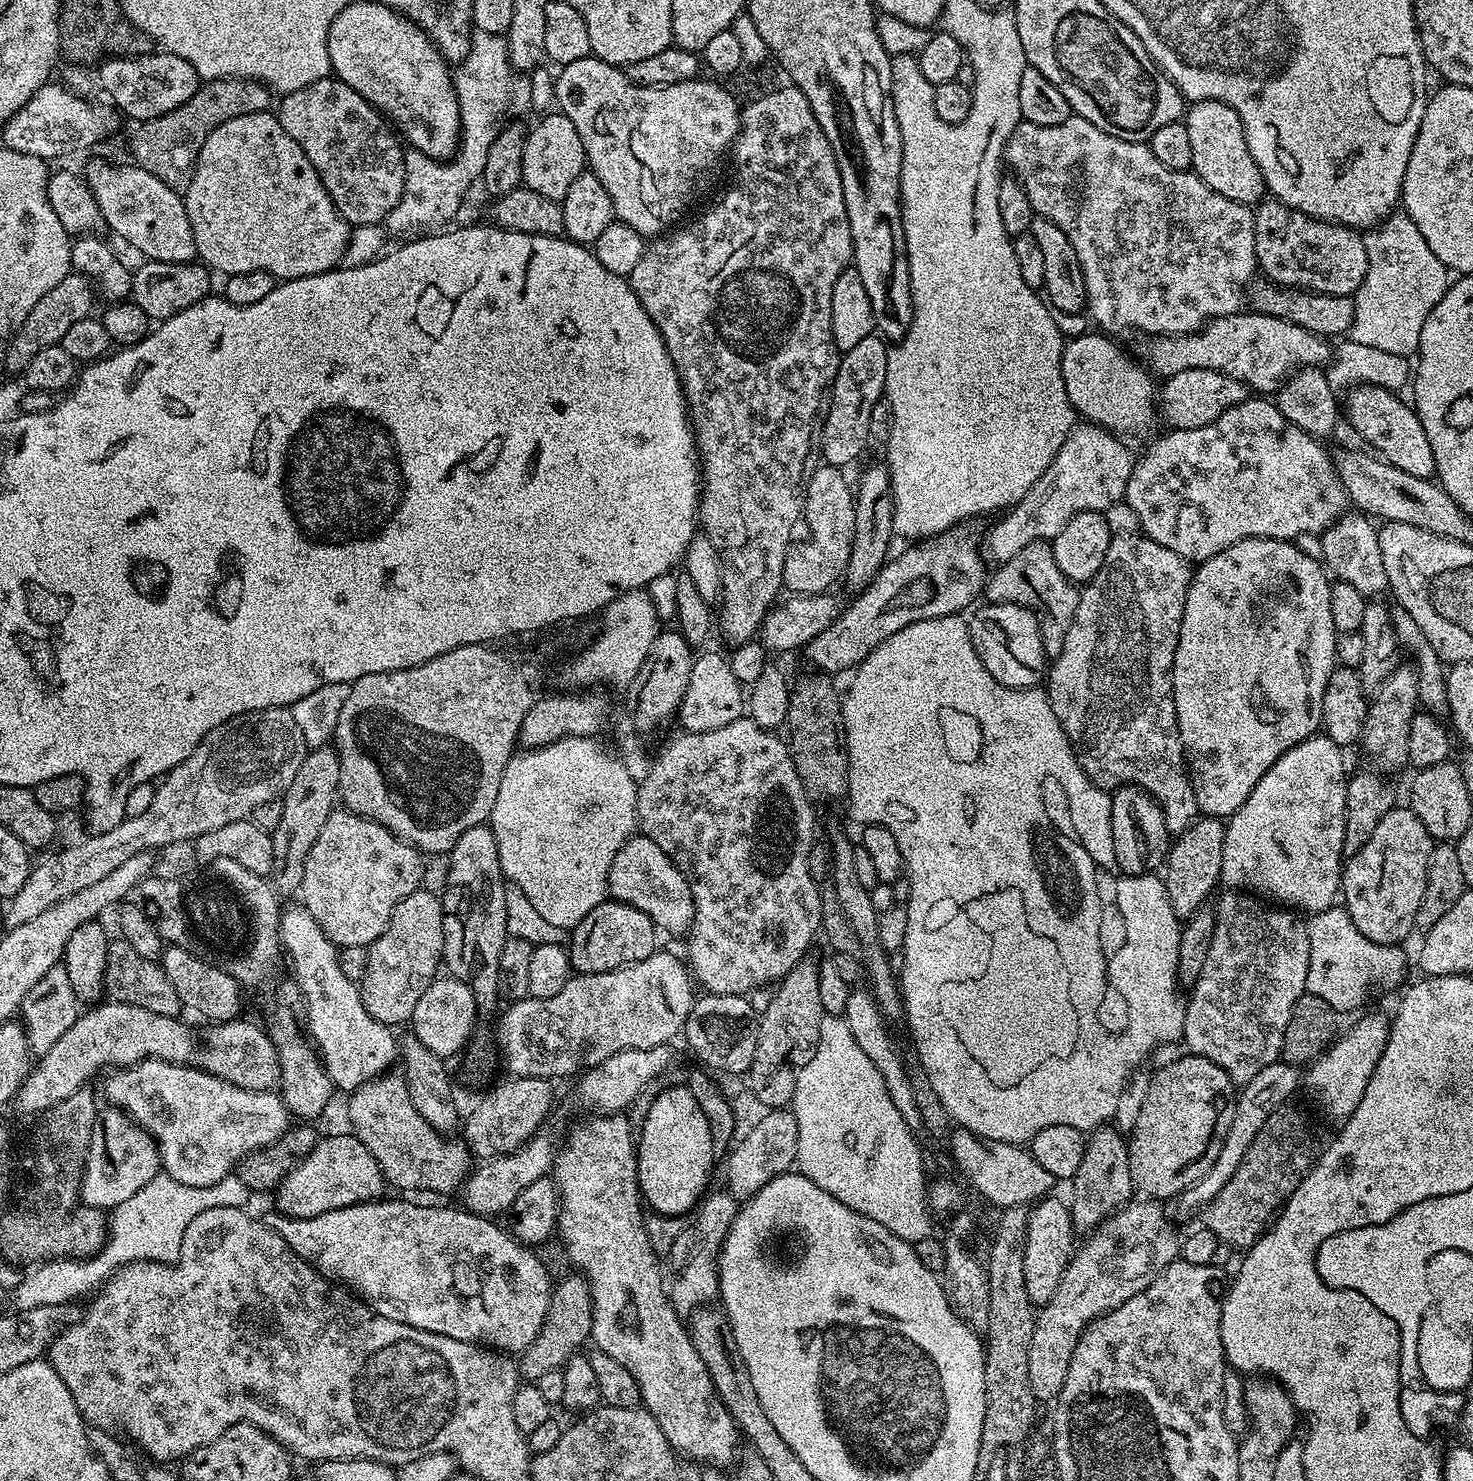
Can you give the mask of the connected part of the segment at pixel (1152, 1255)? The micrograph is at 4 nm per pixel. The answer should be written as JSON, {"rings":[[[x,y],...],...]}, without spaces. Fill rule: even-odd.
{"rings":[[[1140,1198],[1129,1202],[1118,1211],[1103,1220],[1097,1228],[1087,1233],[1084,1245],[1073,1251],[1066,1270],[1062,1274],[1062,1282],[1058,1282],[1058,1290],[1050,1297],[1050,1302],[1039,1305],[1034,1322],[1034,1338],[1030,1338],[1030,1390],[1035,1394],[1037,1401],[1055,1401],[1062,1390],[1062,1382],[1066,1382],[1066,1370],[1070,1370],[1070,1358],[1074,1354],[1074,1346],[1082,1338],[1089,1324],[1098,1316],[1104,1316],[1112,1308],[1122,1306],[1130,1298],[1145,1292],[1181,1255],[1181,1233],[1176,1233],[1174,1225],[1168,1221],[1168,1216],[1163,1212],[1159,1203],[1148,1198]]]}

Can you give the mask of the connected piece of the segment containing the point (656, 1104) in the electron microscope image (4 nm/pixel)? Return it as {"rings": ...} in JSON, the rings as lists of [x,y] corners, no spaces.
{"rings":[[[687,1086],[658,1093],[644,1116],[644,1125],[638,1128],[636,1173],[643,1203],[664,1216],[691,1213],[709,1187],[712,1163],[710,1126],[706,1126],[706,1118],[698,1102],[694,1102],[694,1094],[690,1094]]]}

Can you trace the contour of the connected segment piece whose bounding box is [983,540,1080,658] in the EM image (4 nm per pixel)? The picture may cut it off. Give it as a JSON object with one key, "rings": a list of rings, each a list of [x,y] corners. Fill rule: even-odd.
{"rings":[[[1035,540],[1014,558],[1003,561],[996,573],[987,577],[983,595],[993,604],[1017,604],[1023,608],[1029,608],[1036,616],[1040,627],[1040,637],[1044,647],[1044,655],[1055,658],[1062,654],[1062,646],[1066,646],[1066,634],[1070,625],[1074,622],[1074,614],[1078,614],[1078,602],[1080,601],[1080,588],[1058,570],[1054,562],[1052,545],[1047,540]]]}

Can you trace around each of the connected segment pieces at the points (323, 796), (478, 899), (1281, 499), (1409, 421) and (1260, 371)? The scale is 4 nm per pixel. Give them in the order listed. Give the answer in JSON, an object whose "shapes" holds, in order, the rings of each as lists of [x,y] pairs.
{"shapes":[[[[329,745],[321,748],[313,748],[305,756],[298,773],[294,776],[294,781],[284,792],[281,800],[283,802],[282,819],[276,829],[284,828],[288,824],[289,849],[286,850],[286,858],[281,861],[277,880],[274,880],[277,891],[284,895],[286,893],[295,895],[301,886],[305,862],[310,848],[317,841],[318,834],[321,833],[322,826],[325,825],[326,818],[335,809],[340,782],[340,759],[337,758],[336,751]]],[[[483,824],[466,830],[448,853],[447,860],[446,882],[441,895],[442,962],[449,975],[470,986],[477,1005],[481,1009],[488,1008],[500,998],[498,957],[509,936],[506,922],[507,885],[491,827]]],[[[1249,398],[1230,410],[1226,410],[1226,414],[1214,418],[1214,422],[1210,422],[1206,426],[1198,426],[1194,430],[1173,428],[1165,433],[1165,436],[1158,437],[1141,456],[1139,453],[1135,457],[1130,482],[1126,482],[1124,500],[1132,507],[1132,512],[1136,515],[1137,522],[1140,523],[1139,531],[1143,535],[1149,536],[1154,542],[1158,542],[1158,546],[1166,546],[1166,550],[1174,550],[1174,554],[1178,554],[1184,560],[1203,562],[1214,554],[1226,551],[1240,540],[1249,540],[1255,536],[1295,541],[1300,538],[1296,536],[1301,535],[1301,537],[1307,538],[1310,535],[1323,534],[1330,525],[1345,515],[1347,508],[1344,507],[1349,507],[1348,495],[1338,478],[1330,452],[1328,456],[1327,450],[1320,445],[1323,443],[1317,437],[1306,434],[1302,430],[1298,430],[1298,426],[1288,423],[1287,418],[1276,409],[1276,405],[1271,399]]],[[[1373,384],[1359,385],[1347,393],[1348,408],[1346,404],[1346,420],[1352,423],[1352,428],[1365,440],[1367,447],[1373,453],[1379,454],[1389,464],[1398,466],[1398,470],[1406,470],[1406,474],[1414,474],[1414,478],[1433,479],[1436,467],[1430,450],[1430,441],[1426,438],[1426,430],[1422,430],[1422,422],[1418,418],[1415,407],[1407,399],[1401,397],[1388,388],[1379,388]]],[[[1251,310],[1219,316],[1196,332],[1181,336],[1158,335],[1145,341],[1139,359],[1157,377],[1167,378],[1191,368],[1218,370],[1230,374],[1230,378],[1238,378],[1238,382],[1256,394],[1275,393],[1278,385],[1287,380],[1297,366],[1315,368],[1327,365],[1330,360],[1330,344],[1325,337],[1315,336],[1289,320]]]]}

